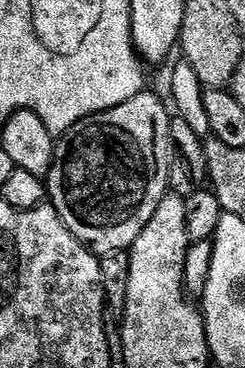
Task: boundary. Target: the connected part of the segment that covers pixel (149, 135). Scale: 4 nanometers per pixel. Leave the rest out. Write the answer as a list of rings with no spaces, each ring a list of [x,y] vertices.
[[[141,92],[133,96],[132,99],[118,104],[117,107],[103,110],[97,114],[88,115],[88,118],[83,119],[79,124],[68,129],[68,133],[63,135],[54,146],[52,166],[48,169],[48,177],[46,179],[46,194],[50,199],[50,205],[52,209],[56,211],[56,215],[64,221],[68,231],[73,234],[77,240],[83,242],[85,246],[91,248],[100,256],[107,256],[113,252],[124,252],[133,246],[138,240],[138,236],[142,236],[142,228],[146,228],[146,224],[150,224],[150,220],[154,216],[158,204],[166,197],[170,190],[170,171],[174,158],[172,118],[170,117],[170,110],[168,114],[167,108],[164,107],[163,100],[156,94],[148,93],[149,92]]]

